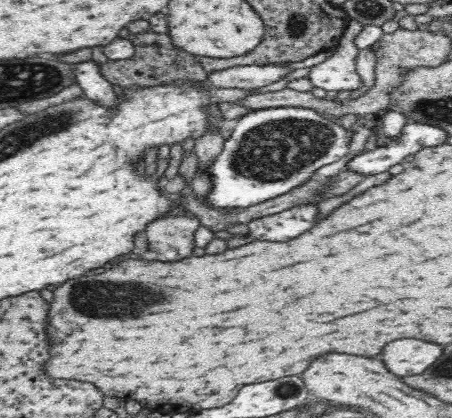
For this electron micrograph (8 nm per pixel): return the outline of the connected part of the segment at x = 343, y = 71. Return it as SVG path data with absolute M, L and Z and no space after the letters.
M346 20L344 37L336 45L335 52L322 62L310 67L304 80L312 82L314 87L320 87L325 91L342 91L342 89L354 91L363 85L354 64L358 53L358 48L354 46L354 37L360 31L362 31L362 24L359 21Z

